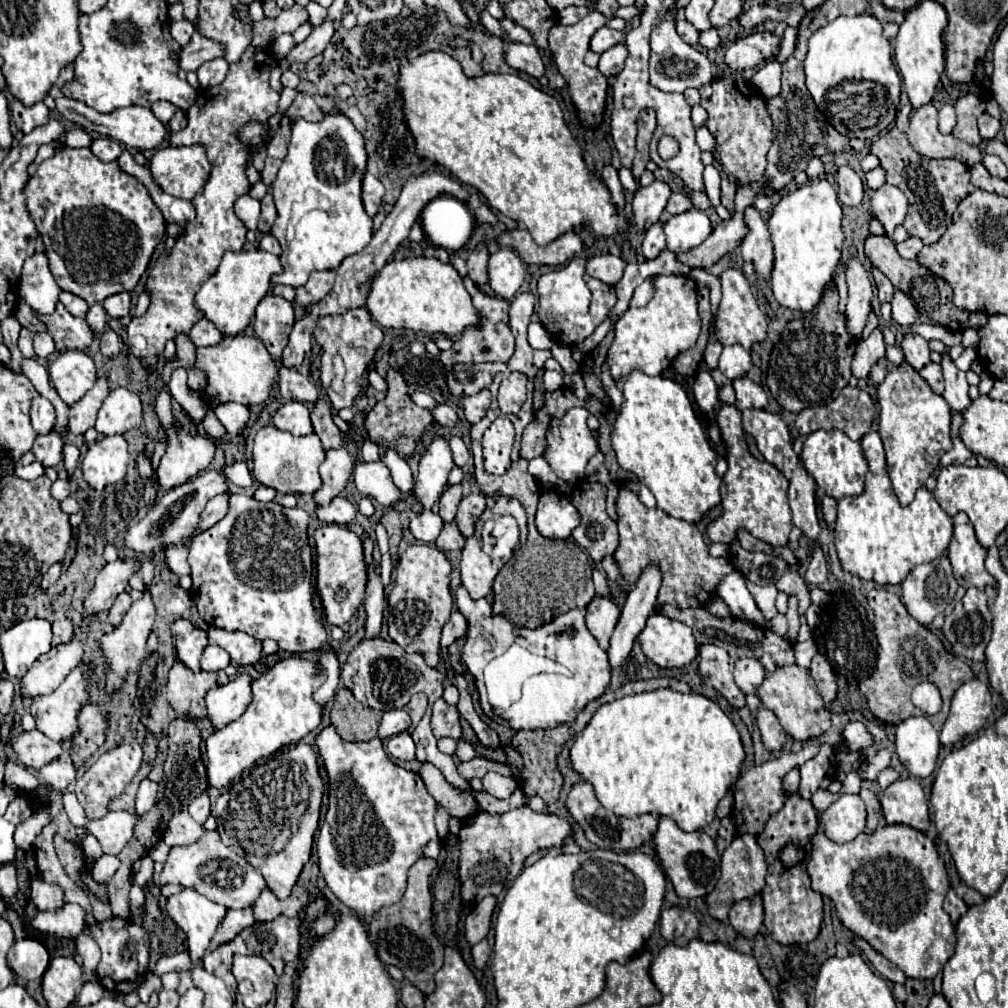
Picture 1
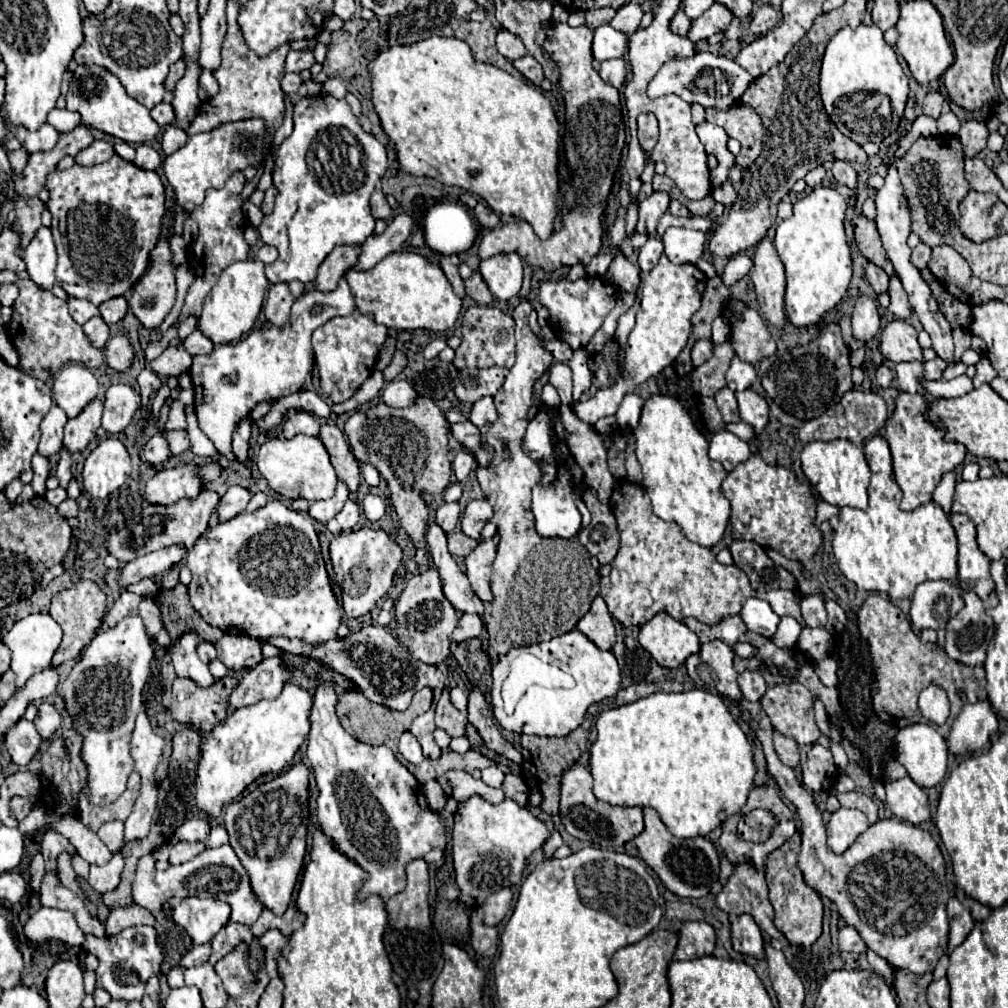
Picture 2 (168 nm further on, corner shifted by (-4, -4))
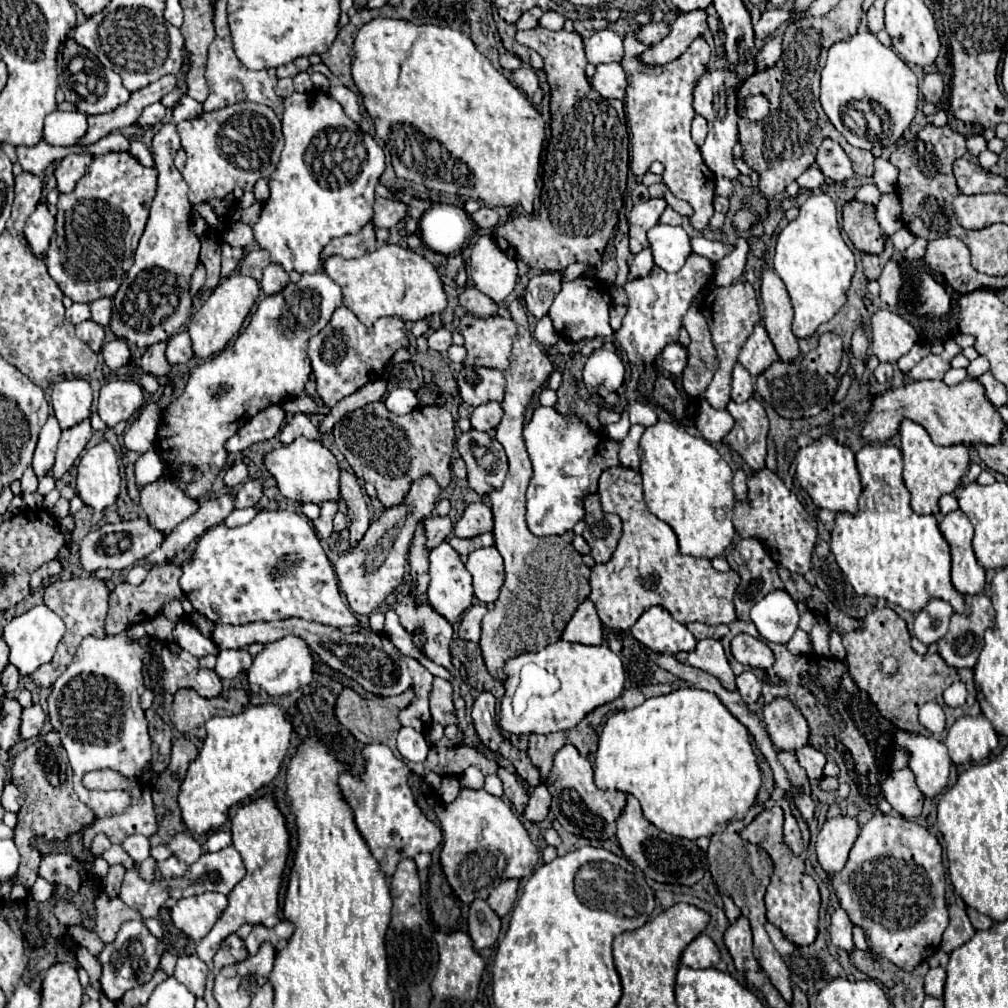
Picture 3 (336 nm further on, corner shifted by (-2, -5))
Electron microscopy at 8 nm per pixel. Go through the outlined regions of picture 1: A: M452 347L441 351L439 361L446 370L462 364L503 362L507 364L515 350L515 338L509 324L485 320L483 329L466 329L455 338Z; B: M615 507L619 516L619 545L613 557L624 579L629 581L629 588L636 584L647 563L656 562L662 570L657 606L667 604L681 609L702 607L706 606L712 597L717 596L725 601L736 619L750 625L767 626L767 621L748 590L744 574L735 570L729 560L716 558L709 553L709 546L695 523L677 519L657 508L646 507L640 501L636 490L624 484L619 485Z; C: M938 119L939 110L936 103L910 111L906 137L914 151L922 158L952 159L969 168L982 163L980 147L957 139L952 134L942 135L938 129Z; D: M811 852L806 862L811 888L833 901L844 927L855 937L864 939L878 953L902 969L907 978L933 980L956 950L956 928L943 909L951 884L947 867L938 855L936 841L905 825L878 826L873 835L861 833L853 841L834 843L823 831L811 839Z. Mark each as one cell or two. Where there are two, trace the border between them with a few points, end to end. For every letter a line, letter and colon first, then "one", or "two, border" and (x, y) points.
A: one
B: two, border (735, 570), (728, 572), (717, 583), (715, 595)
C: one
D: one

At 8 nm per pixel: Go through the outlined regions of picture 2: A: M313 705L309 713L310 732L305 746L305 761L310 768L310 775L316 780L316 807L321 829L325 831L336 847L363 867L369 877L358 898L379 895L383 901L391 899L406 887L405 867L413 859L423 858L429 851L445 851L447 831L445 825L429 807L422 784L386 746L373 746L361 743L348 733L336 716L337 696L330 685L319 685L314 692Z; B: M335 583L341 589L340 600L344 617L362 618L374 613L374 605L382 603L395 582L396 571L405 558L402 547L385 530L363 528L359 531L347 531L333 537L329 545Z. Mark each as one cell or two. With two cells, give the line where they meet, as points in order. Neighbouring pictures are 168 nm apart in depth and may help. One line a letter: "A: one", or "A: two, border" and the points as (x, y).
A: one
B: one

